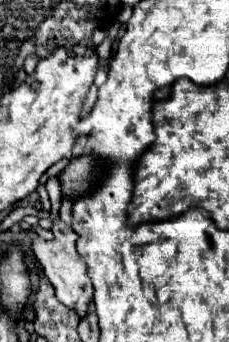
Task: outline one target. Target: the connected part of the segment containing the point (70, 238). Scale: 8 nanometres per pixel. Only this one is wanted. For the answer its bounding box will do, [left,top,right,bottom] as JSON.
[31,220,93,316]

